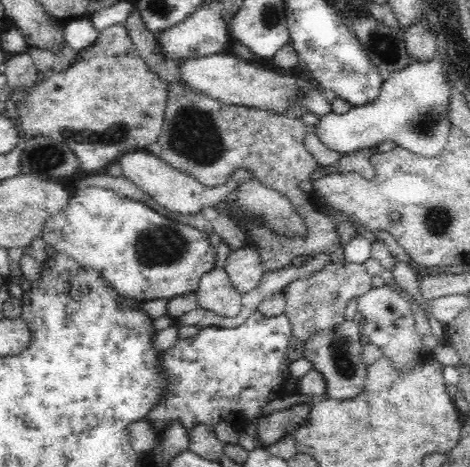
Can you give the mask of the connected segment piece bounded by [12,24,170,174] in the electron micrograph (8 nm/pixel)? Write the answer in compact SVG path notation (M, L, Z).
M114 24L114 26L108 26L106 30L102 30L102 32L98 34L98 40L96 40L92 46L88 46L88 48L82 50L82 52L78 52L78 56L76 56L76 60L74 60L74 64L70 66L68 72L64 72L64 74L54 74L54 72L52 72L52 74L46 76L38 86L34 86L34 90L30 92L26 104L20 104L20 106L18 106L18 110L20 110L20 114L22 114L22 122L20 122L20 124L16 124L16 120L12 120L12 122L14 122L14 126L20 130L20 134L26 136L26 138L54 138L54 140L64 142L66 146L70 146L70 148L76 152L76 156L80 158L80 168L86 170L88 174L90 174L90 172L96 172L96 170L106 172L106 168L110 168L114 162L118 162L118 158L120 158L124 152L136 150L136 148L148 148L150 144L154 144L154 142L160 138L162 126L164 126L166 104L168 104L168 92L170 92L170 90L168 90L166 82L164 82L160 76L156 76L156 74L146 66L144 58L138 54L138 50L136 50L136 46L134 46L130 34L128 34L128 28L122 26L122 24Z

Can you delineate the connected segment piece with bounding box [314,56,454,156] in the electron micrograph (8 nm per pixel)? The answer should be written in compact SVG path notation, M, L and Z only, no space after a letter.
M440 56L426 62L412 60L406 68L394 70L386 78L382 92L374 102L352 108L348 114L326 114L314 126L314 132L320 142L346 156L362 148L374 148L382 142L392 142L396 148L400 146L418 156L438 156L448 146L450 128L454 126L448 116L452 94L454 88L448 82Z

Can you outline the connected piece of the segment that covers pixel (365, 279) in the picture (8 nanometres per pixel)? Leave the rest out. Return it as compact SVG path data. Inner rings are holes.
M328 264L320 272L310 274L308 278L298 278L290 282L284 288L286 296L286 310L284 314L288 316L294 338L304 346L316 336L316 334L334 334L338 326L346 322L344 318L344 308L352 298L360 298L372 288L372 276L366 272L364 264Z

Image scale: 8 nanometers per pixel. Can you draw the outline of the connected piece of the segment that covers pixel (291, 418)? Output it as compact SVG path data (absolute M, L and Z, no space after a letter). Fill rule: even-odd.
M296 406L292 410L274 412L272 416L260 418L260 422L258 422L258 444L260 444L260 448L268 448L270 444L280 442L288 432L292 432L294 428L304 424L310 410L312 410L312 406Z

